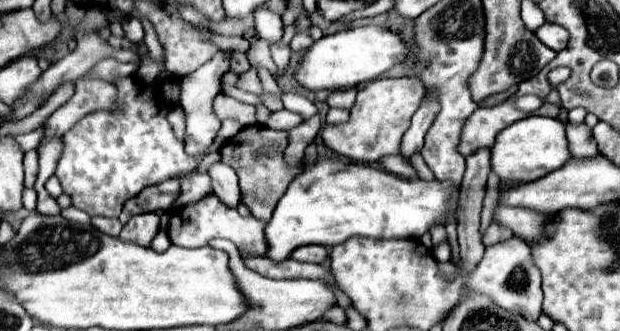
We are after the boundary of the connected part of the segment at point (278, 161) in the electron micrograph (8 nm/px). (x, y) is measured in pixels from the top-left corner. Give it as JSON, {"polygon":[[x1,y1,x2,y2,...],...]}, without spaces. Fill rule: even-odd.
{"polygon":[[251,125,245,127,237,133,237,137,229,139,223,147,221,147,221,161,229,163,237,177,239,177,239,187,241,187,241,199,243,203,249,207,249,211,263,219,269,221,273,215,273,209,277,205,277,199,285,193,287,185,295,179,295,175,301,175,305,165,315,163,317,151,315,151,315,143,309,143,305,147,305,155,299,163,291,165,285,161,285,149,289,145,289,133,287,131,271,131,267,127,261,125],[261,149,271,149,271,153,263,153]]}

